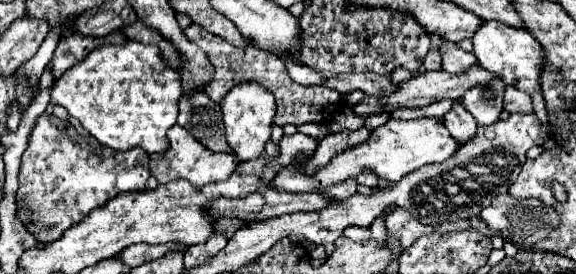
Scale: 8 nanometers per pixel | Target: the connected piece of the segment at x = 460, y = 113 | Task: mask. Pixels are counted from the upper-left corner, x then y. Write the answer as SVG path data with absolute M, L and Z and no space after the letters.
M456 100L454 110L444 116L444 126L458 140L458 144L470 142L470 138L474 138L474 132L476 132L476 120L474 120L474 116L470 112L466 112L458 104L458 100Z

